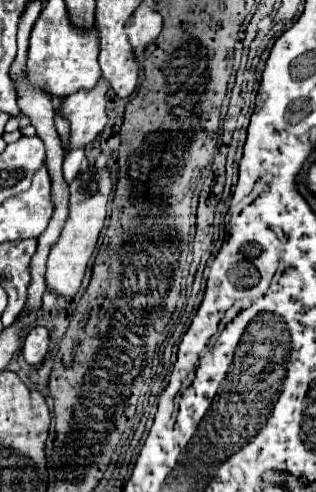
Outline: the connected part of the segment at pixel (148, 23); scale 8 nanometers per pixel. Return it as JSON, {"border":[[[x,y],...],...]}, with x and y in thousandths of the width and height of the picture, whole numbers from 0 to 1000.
{"border":[[[443,8],[399,49],[399,69],[424,98],[475,89],[513,61],[513,33],[468,8]]]}

